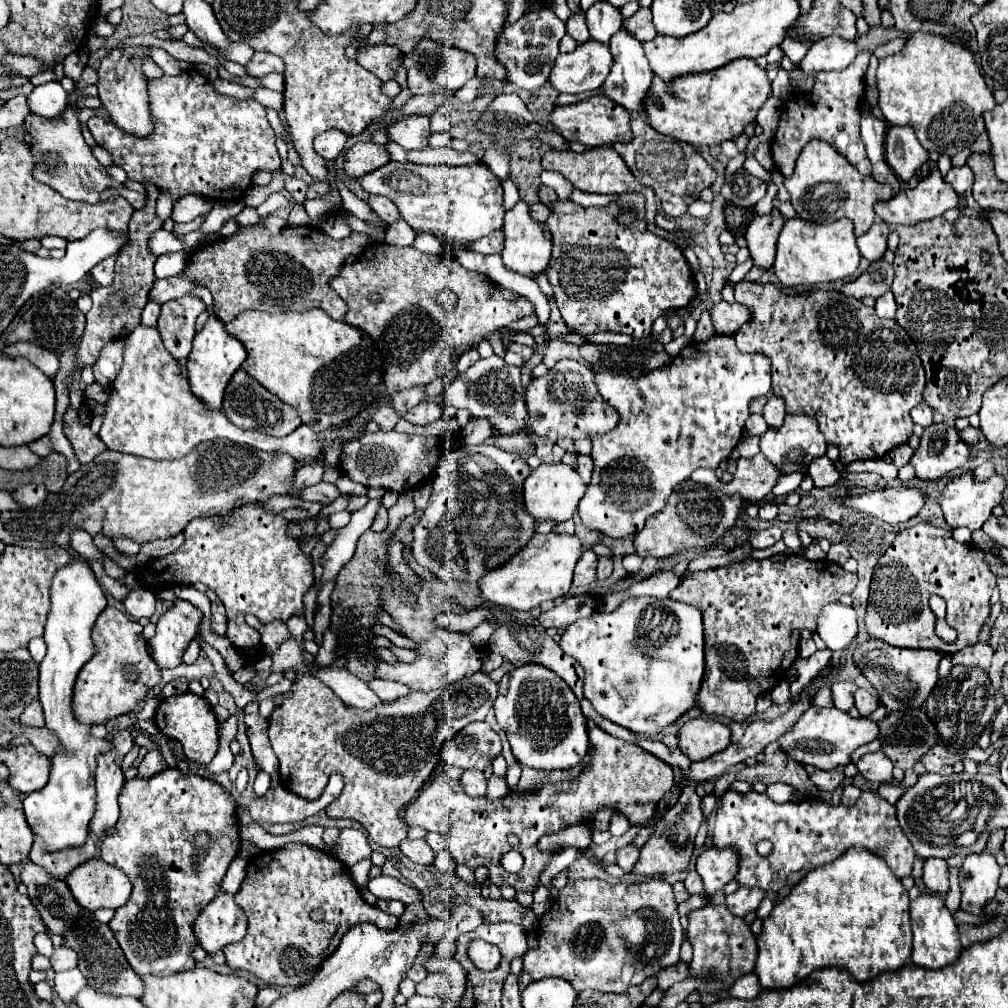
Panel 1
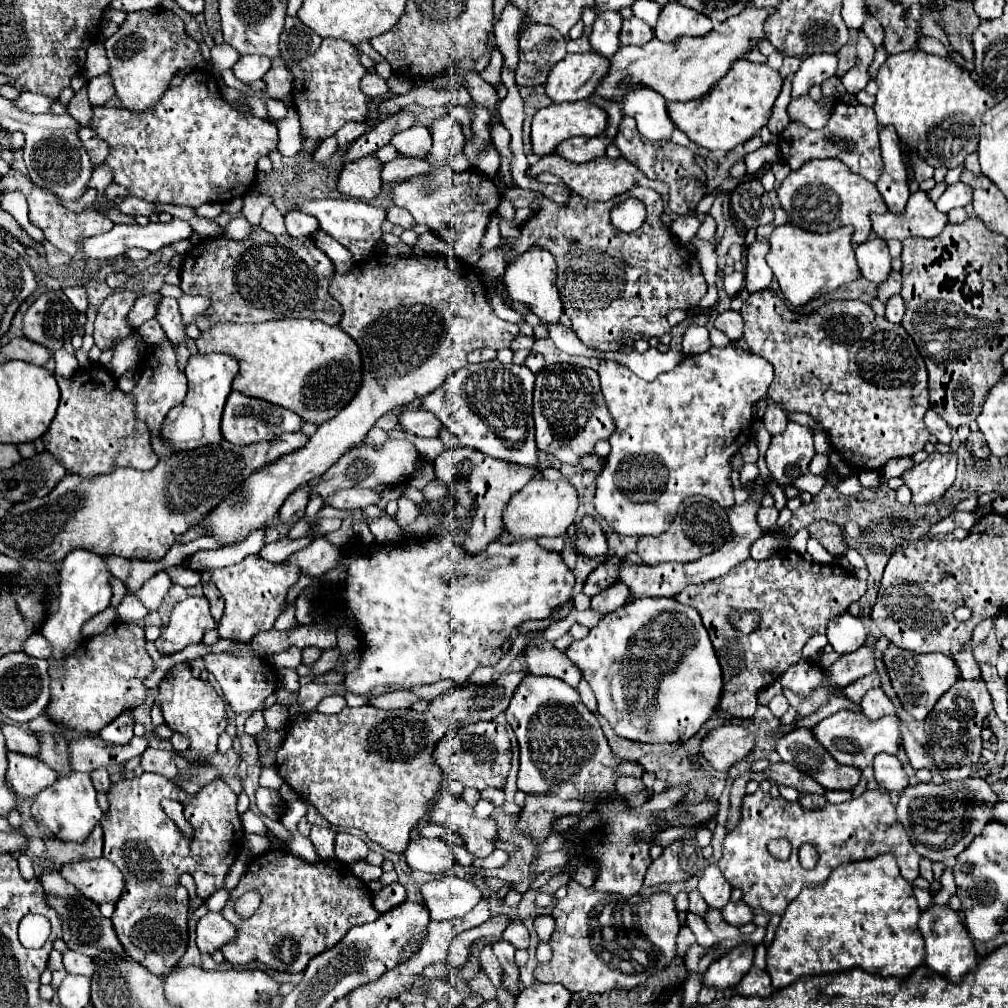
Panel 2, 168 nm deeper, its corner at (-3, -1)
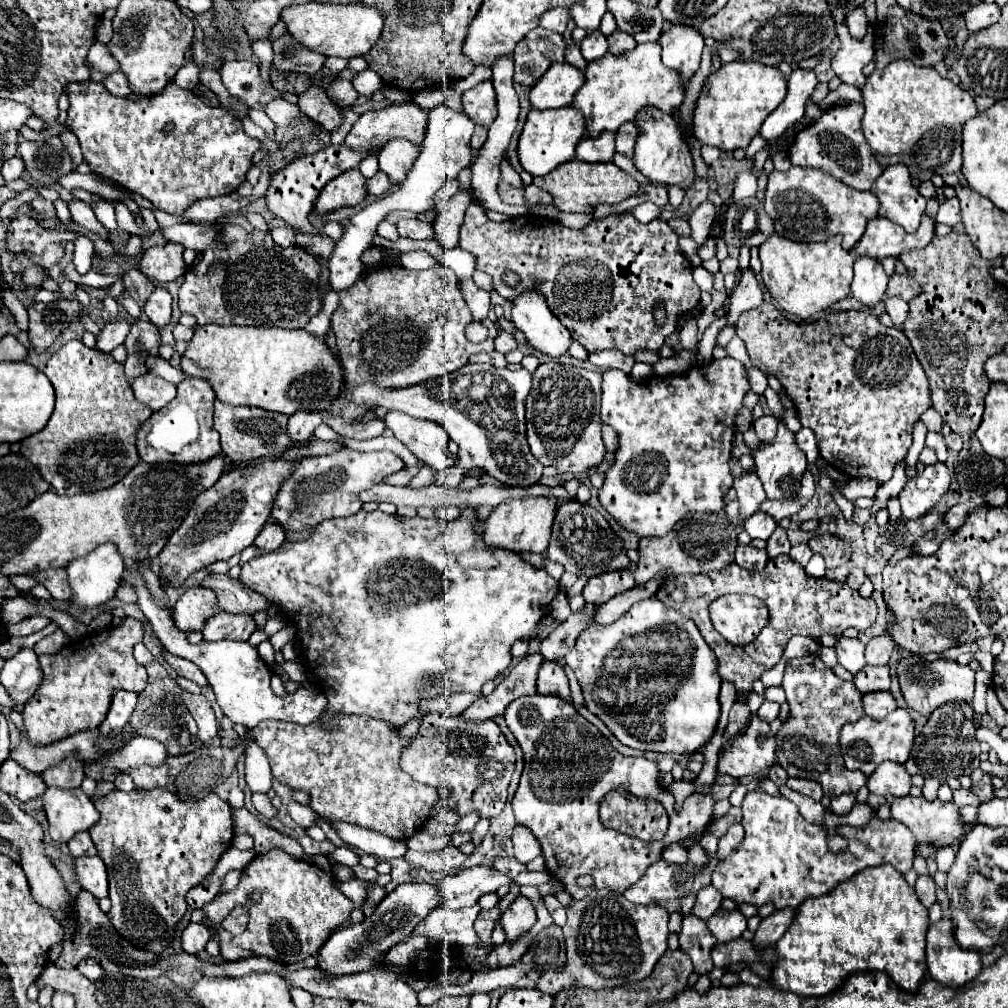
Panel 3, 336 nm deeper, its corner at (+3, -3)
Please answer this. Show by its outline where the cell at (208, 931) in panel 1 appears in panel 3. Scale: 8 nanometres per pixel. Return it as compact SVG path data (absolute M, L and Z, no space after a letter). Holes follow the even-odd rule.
M190 922L184 932L182 932L182 948L188 954L198 954L204 950L206 942L210 940L210 930L204 924L194 924Z

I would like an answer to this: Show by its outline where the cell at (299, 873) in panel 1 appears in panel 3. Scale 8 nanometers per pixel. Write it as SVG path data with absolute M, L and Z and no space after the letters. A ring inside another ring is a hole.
M280 848L256 854L256 858L244 868L240 884L226 894L218 894L202 910L212 922L220 924L236 906L248 910L250 922L238 936L232 936L220 928L220 956L224 960L268 956L282 964L296 964L316 954L332 930L338 926L348 926L350 912L354 910L354 902L334 886L330 874L322 872L312 862L286 854ZM254 890L262 894L258 904L248 900L248 894Z

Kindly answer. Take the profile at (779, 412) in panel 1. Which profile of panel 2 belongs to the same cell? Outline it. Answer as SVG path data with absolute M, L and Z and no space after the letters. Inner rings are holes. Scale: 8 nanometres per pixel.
M768 404L766 408L766 414L762 416L764 420L764 426L766 430L774 436L774 434L780 434L784 430L784 426L788 424L788 416L784 414L784 410L780 410L778 404Z

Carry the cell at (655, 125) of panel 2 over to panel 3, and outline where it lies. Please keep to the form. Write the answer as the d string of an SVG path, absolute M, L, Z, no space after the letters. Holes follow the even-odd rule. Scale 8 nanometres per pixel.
M646 110L642 116L638 116L636 124L640 128L640 136L636 140L632 156L636 170L642 172L654 186L678 186L682 190L688 190L696 178L694 162L674 116L662 114L658 110Z

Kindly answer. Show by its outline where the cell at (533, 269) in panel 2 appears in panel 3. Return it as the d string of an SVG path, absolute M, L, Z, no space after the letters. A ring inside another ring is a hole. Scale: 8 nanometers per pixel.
M528 292L514 300L512 322L526 336L528 344L546 356L560 358L572 344L568 328L550 312L538 292Z

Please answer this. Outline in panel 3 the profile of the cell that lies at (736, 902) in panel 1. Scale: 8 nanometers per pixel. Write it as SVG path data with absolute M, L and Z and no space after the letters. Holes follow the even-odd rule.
M718 910L708 922L706 922L708 930L712 932L712 936L718 942L730 942L742 936L742 932L746 930L746 918L740 910Z

